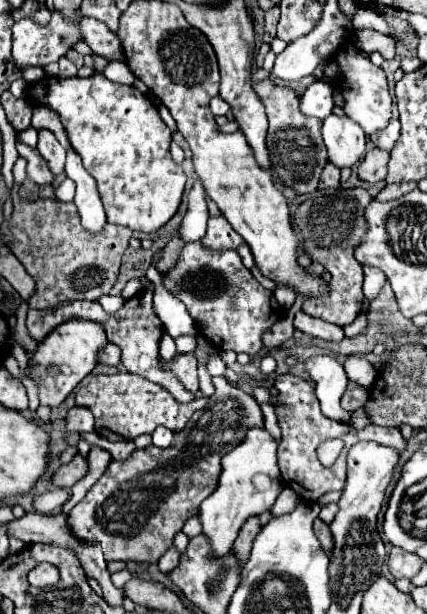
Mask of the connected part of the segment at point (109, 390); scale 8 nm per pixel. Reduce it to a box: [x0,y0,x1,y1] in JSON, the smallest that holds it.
[75,372,207,442]

